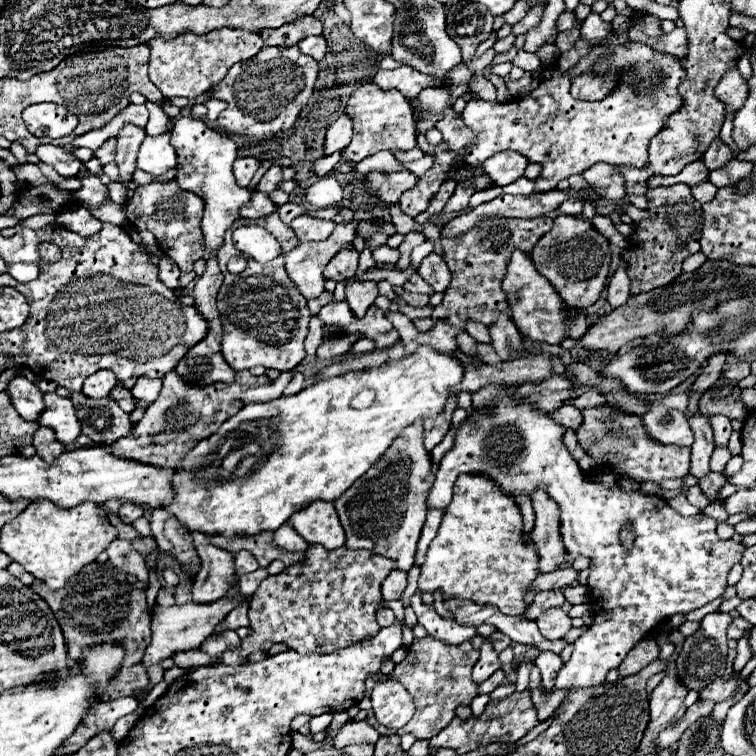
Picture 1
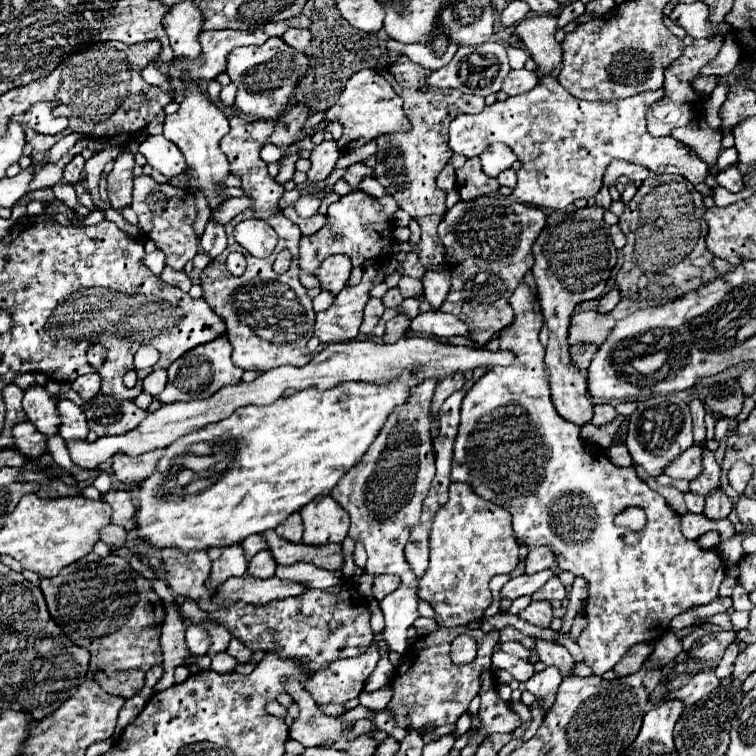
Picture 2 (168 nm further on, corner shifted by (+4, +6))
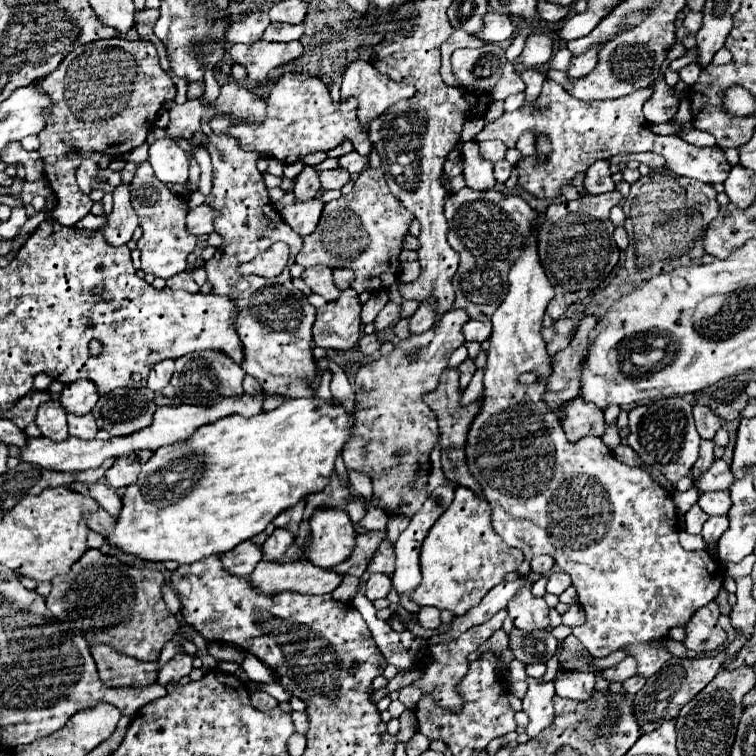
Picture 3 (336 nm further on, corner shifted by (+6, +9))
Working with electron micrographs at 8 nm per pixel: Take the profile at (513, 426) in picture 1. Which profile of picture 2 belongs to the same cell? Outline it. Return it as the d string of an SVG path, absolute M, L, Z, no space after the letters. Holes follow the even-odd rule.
M522 282L522 284L514 290L514 294L510 296L510 306L514 308L514 322L512 322L508 328L504 328L504 334L500 336L500 348L502 348L502 350L504 350L504 348L506 348L506 350L512 350L512 352L516 354L516 362L514 362L512 366L508 366L508 368L492 368L492 370L488 370L488 372L472 386L472 390L464 396L462 408L460 408L462 420L460 420L460 428L458 428L456 440L454 440L454 456L452 456L450 480L452 480L452 482L470 482L470 478L474 476L474 492L476 492L478 496L482 496L482 498L486 498L486 500L490 500L490 502L494 502L494 504L498 504L498 506L510 510L510 514L512 514L512 528L514 528L514 534L516 534L518 542L528 544L528 548L534 548L534 546L550 546L550 550L552 550L554 556L558 558L560 570L568 570L568 572L572 572L574 576L586 578L586 582L589 585L589 594L584 606L584 614L586 614L588 626L586 626L586 630L582 630L582 634L580 634L580 638L578 638L578 646L582 648L584 664L586 664L588 668L592 668L596 676L602 676L604 672L612 670L614 664L616 664L634 644L646 642L646 640L654 642L654 640L658 640L662 634L666 634L666 632L668 632L668 624L670 624L670 620L672 620L676 614L680 614L680 612L684 612L684 610L688 610L688 608L694 608L694 606L708 604L708 602L712 602L714 598L718 598L718 586L720 586L720 582L722 582L724 576L726 576L726 568L724 568L724 562L722 562L722 558L718 556L716 550L702 550L700 544L698 544L698 540L688 540L688 538L684 538L684 534L682 534L682 530L680 530L680 516L668 506L668 502L666 502L664 496L660 496L660 494L658 494L656 490L652 490L644 480L638 478L638 474L636 474L636 470L634 470L632 466L630 466L630 468L618 468L618 466L614 466L614 464L608 460L608 456L604 454L604 450L600 450L600 448L596 448L596 458L594 458L594 456L586 450L584 440L580 438L580 428L578 428L576 424L572 424L572 422L560 418L560 414L556 414L556 408L554 408L554 404L552 404L552 400L550 400L548 376L546 376L546 370L544 370L544 346L542 346L540 340L538 340L538 332L540 332L544 320L542 320L540 310L532 310L532 286L530 286L528 282ZM628 506L638 506L638 508L642 508L642 510L646 512L648 522L646 522L646 526L644 526L640 532L632 532L632 530L628 530L628 528L618 528L618 526L614 526L614 516L616 516L618 512L622 512L624 508L628 508Z

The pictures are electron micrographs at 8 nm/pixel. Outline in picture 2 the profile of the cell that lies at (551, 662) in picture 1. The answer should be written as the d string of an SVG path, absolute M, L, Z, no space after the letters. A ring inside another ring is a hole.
M546 666L542 672L534 672L534 676L526 682L526 690L532 692L538 700L542 700L544 712L552 706L556 690L562 682L562 674L556 666Z

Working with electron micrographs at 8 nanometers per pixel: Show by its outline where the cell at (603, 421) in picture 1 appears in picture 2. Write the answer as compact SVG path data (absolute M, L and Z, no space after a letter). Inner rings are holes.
M690 446L688 450L684 450L684 454L680 454L664 468L664 474L684 480L696 478L696 474L700 474L700 446Z

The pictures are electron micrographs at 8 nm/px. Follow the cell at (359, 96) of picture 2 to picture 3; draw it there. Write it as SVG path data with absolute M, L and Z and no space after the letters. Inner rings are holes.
M354 61L344 73L342 81L342 101L348 97L356 97L360 101L358 117L360 123L382 115L390 105L400 99L408 99L414 95L414 87L408 83L396 83L388 75L376 71L368 61Z

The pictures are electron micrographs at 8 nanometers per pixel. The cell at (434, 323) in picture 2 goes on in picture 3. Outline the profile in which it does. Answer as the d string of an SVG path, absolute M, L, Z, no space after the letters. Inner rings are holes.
M468 321L464 327L464 335L468 341L486 341L492 333L492 323L482 323L482 321Z

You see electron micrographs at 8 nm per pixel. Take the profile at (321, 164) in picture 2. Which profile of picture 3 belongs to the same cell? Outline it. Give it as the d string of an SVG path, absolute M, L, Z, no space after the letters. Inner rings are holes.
M304 167L304 171L296 177L296 187L294 187L294 199L296 203L302 203L302 201L310 201L316 197L320 189L320 183L318 183L318 171L314 171L314 167Z

